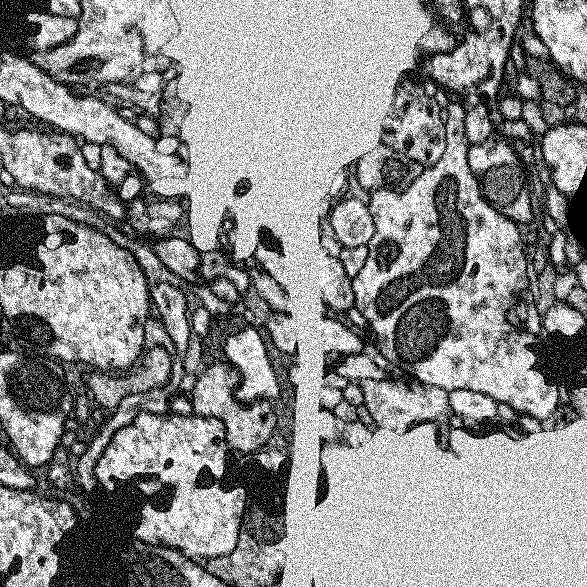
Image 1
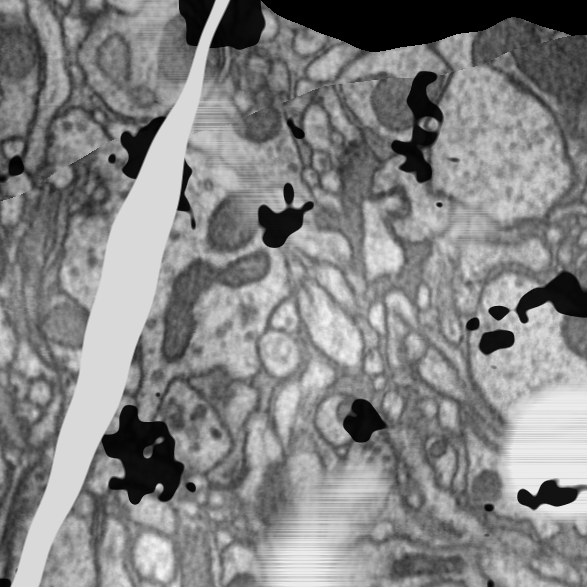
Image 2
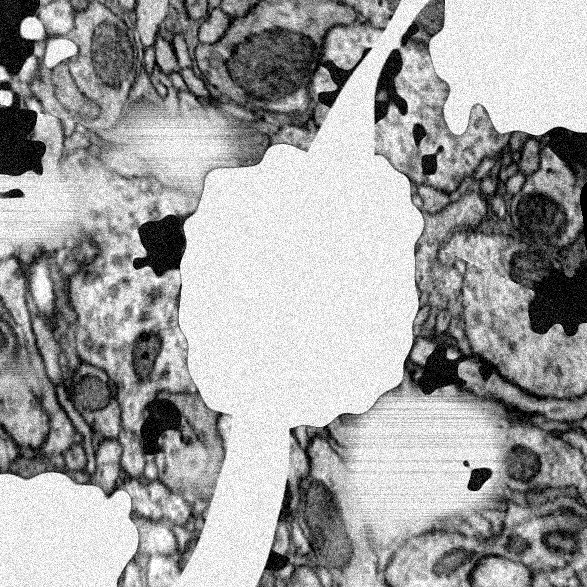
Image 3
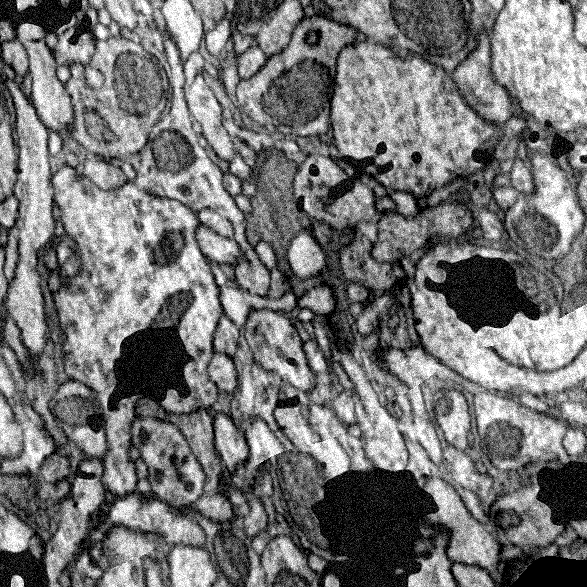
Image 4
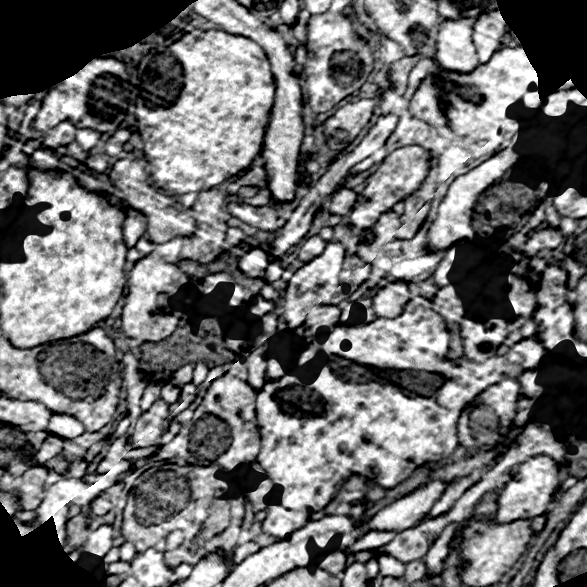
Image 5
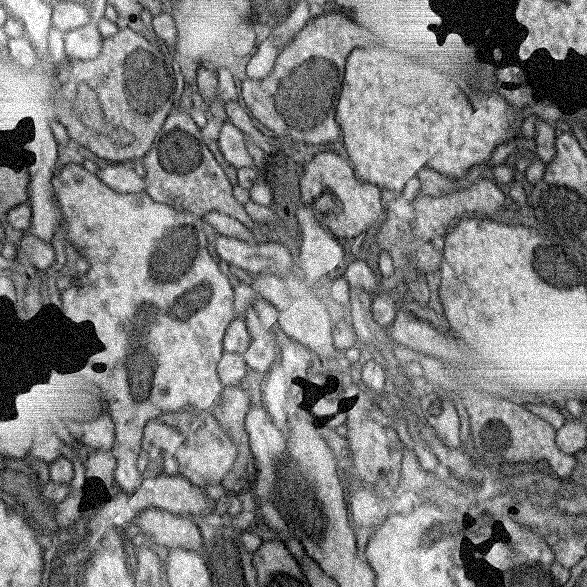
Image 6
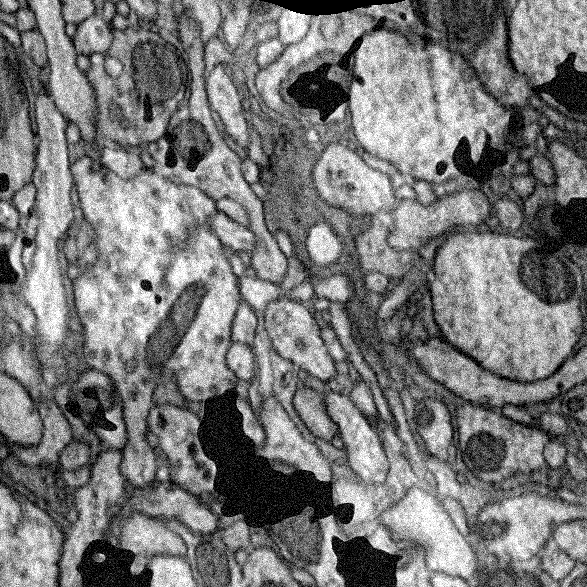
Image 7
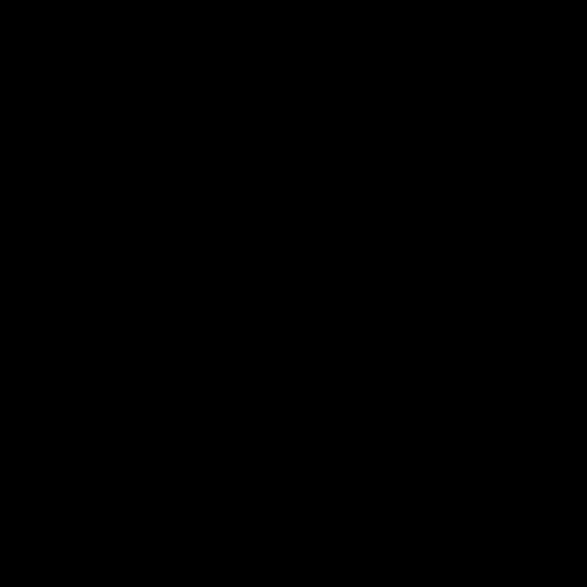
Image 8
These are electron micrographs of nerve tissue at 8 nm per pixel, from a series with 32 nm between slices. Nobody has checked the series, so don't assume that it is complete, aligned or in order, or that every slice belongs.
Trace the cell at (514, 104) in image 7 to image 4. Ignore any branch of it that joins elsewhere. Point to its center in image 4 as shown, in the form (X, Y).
(476, 84)

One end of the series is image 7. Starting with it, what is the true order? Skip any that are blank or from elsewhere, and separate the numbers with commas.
7, 4, 5, 3, 6, 2, 1

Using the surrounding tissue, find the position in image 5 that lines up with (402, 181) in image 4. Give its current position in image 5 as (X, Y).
(114, 239)

